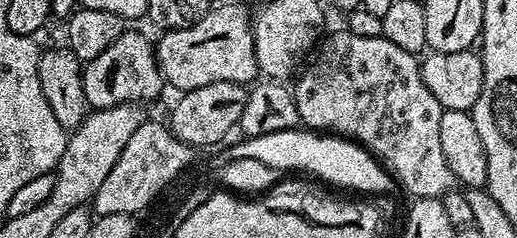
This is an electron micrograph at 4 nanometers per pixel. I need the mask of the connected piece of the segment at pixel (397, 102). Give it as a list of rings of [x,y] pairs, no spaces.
[[[345,28],[327,36],[311,51],[294,79],[293,93],[300,123],[309,130],[354,140],[363,149],[370,150],[385,164],[396,183],[412,194],[412,199],[439,198],[456,189],[455,173],[441,152],[444,109],[437,104],[437,96],[425,88],[420,59],[405,52],[405,48],[397,48],[397,44],[384,37],[353,36],[353,32]]]

